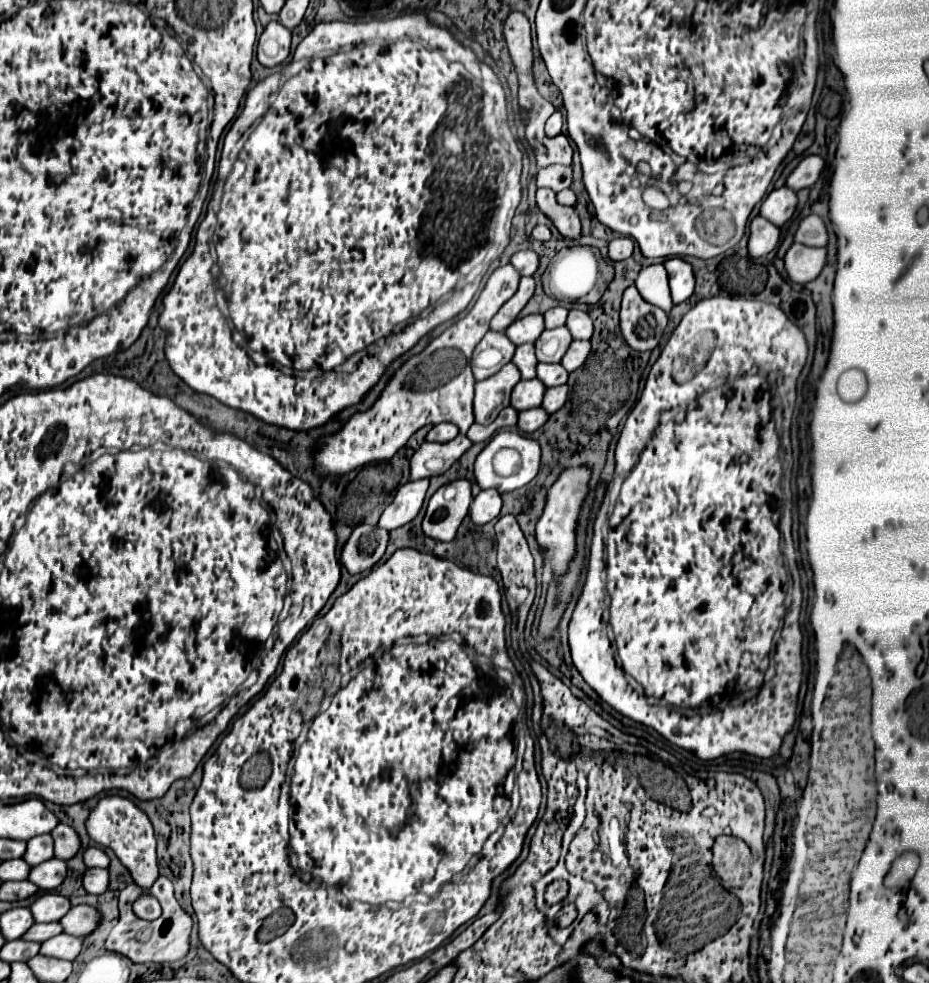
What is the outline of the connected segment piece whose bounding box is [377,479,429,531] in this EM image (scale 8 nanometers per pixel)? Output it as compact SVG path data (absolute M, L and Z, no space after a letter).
M429 479L407 481L405 485L401 485L395 493L395 499L381 513L377 527L393 531L393 529L403 527L405 523L413 521L423 505L427 487L429 487Z

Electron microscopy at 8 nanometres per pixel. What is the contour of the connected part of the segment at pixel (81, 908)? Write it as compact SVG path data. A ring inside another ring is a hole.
M77 905L77 907L71 907L69 913L65 917L61 917L59 923L63 925L65 933L83 937L83 935L89 935L97 927L99 913L97 913L97 909L93 909L89 905Z

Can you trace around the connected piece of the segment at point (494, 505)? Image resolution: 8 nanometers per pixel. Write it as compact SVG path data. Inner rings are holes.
M485 489L481 491L469 505L469 517L475 525L485 525L489 521L493 521L495 517L499 517L501 511L501 495L497 493L497 489Z

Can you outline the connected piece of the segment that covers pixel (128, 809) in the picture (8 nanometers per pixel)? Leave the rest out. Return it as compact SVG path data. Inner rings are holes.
M107 795L107 797L99 799L97 807L89 813L85 827L87 827L89 837L95 843L113 849L113 853L119 857L119 861L131 871L137 885L141 885L143 889L153 885L153 881L159 877L153 825L149 821L149 817L131 799L121 797L121 795Z

